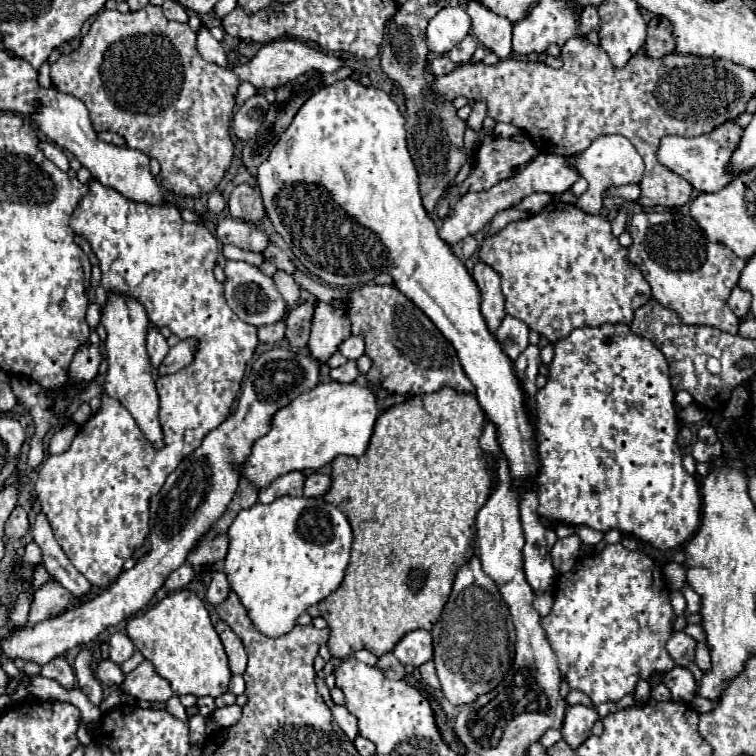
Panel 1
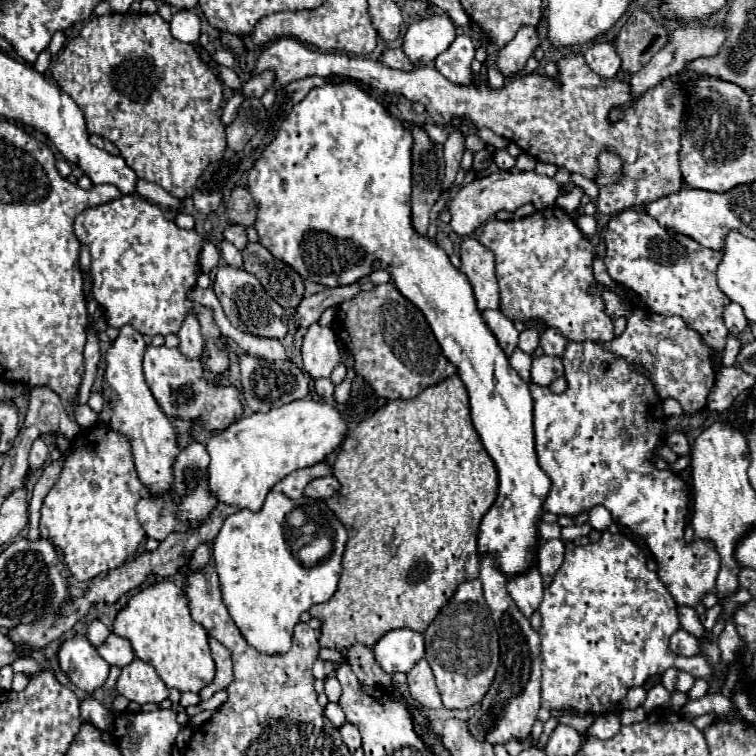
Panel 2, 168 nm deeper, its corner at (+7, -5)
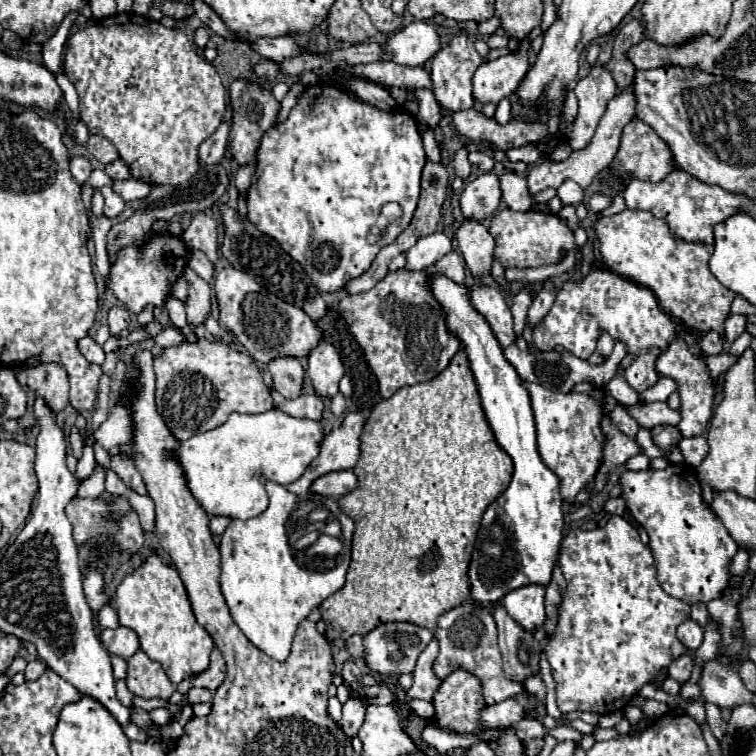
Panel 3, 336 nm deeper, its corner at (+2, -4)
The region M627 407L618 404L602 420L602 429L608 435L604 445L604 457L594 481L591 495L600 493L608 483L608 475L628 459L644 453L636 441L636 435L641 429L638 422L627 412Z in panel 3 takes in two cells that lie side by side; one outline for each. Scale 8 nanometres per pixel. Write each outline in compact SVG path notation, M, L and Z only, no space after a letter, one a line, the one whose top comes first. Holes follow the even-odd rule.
M618 404L610 413L608 413L608 415L612 420L612 423L614 423L616 428L620 429L624 435L636 439L636 435L639 429L641 429L641 426L638 425L638 422L636 422L627 411L627 407Z
M608 414L602 420L602 429L608 435L608 441L604 445L604 457L599 467L594 481L594 488L591 495L600 493L608 483L608 475L620 465L624 465L628 459L640 453L644 453L642 447L636 439L624 435L622 431L616 428Z

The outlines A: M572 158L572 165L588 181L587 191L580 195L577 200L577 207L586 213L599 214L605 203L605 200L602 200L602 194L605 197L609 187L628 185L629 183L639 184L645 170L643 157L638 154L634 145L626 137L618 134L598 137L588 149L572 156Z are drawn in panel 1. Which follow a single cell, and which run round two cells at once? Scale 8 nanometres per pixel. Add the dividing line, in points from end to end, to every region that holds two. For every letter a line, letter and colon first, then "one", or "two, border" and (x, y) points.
A: one

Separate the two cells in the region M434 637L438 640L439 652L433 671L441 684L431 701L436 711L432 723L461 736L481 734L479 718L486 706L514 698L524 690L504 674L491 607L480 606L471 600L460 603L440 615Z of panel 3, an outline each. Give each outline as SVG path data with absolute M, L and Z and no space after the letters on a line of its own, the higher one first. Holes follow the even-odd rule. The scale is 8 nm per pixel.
M464 601L457 607L445 611L437 622L434 637L438 640L438 657L433 671L441 680L457 669L474 675L481 687L481 694L487 706L501 703L523 693L524 687L506 678L497 640L497 626L491 607L480 606L474 601Z
M457 669L449 677L441 680L440 689L436 691L436 695L434 695L434 699L431 702L436 711L432 723L440 727L440 729L451 731L461 736L482 733L479 718L487 705L481 694L480 683L471 673Z

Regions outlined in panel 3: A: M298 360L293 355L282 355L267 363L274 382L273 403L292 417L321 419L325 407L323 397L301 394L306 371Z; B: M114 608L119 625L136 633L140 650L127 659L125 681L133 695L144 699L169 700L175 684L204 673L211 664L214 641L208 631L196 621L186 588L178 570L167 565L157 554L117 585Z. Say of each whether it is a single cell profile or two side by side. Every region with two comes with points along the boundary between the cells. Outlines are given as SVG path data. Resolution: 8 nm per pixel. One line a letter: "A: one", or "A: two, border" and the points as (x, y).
A: two, border (272, 390), (275, 389), (286, 398), (295, 398), (301, 394)
B: two, border (140, 650), (143, 650), (155, 660), (165, 674), (175, 683)

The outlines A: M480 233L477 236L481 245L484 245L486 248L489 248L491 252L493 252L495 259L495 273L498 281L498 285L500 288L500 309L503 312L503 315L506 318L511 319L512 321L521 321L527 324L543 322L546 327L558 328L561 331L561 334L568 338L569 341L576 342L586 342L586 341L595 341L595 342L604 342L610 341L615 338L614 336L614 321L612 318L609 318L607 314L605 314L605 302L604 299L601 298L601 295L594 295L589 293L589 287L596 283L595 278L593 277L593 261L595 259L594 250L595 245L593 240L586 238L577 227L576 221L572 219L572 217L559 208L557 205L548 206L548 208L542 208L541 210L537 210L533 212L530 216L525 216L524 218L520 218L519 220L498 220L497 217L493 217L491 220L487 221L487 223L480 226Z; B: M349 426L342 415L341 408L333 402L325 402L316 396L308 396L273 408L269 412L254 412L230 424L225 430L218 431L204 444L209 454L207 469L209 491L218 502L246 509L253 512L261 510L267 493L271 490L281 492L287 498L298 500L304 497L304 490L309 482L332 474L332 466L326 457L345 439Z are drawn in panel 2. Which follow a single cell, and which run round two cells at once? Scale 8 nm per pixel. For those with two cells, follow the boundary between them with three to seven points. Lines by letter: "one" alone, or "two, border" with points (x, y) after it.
A: one
B: two, border (325, 459), (307, 467), (294, 469), (272, 489)

